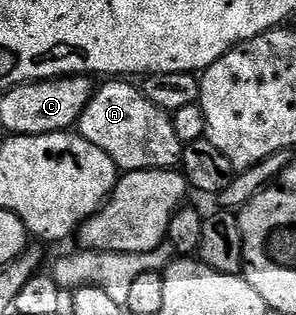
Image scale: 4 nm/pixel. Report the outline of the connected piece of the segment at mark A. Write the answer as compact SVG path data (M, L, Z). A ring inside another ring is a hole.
M106 81L95 90L90 104L78 118L77 134L86 138L96 149L104 149L117 165L119 172L165 171L181 164L184 144L176 137L173 118L161 111L130 81Z

